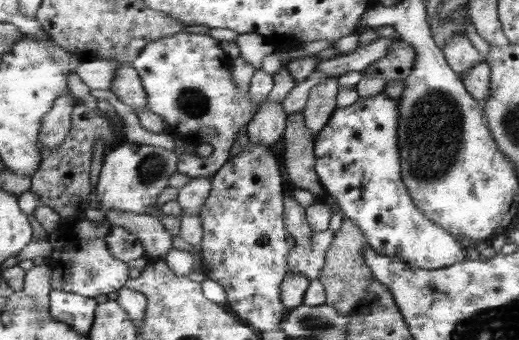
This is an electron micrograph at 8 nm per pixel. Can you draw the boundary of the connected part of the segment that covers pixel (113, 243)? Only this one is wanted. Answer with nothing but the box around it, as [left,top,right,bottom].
[104,226,146,263]

